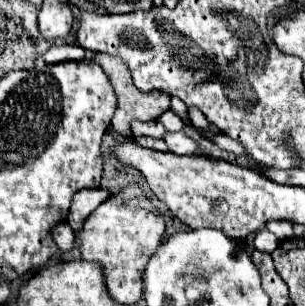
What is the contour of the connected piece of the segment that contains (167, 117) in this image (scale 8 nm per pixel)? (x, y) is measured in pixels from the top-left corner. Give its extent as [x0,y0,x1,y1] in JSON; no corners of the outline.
[158,110,184,132]

